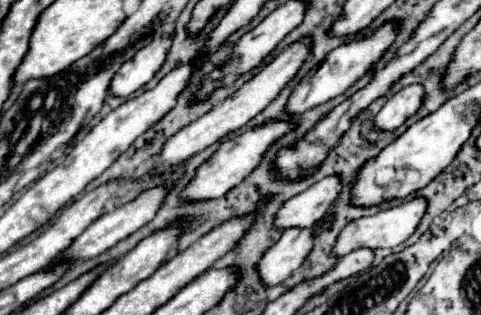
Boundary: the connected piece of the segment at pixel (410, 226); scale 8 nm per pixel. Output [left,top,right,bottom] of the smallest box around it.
[332,199,426,259]

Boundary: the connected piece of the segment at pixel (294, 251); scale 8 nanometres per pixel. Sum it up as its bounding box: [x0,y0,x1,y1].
[256,229,312,287]

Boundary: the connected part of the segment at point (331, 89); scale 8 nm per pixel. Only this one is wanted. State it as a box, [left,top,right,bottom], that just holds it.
[284,23,398,115]

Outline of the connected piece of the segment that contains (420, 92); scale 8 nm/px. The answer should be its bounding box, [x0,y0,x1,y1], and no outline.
[374,85,424,131]

